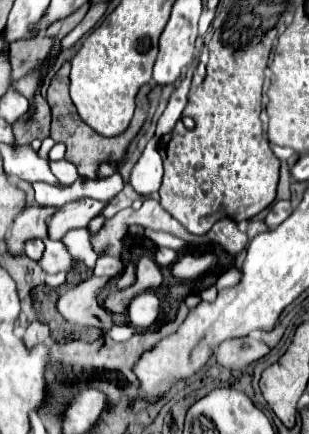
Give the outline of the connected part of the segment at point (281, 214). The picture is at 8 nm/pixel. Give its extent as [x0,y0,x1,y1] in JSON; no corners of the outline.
[265,201,291,229]

